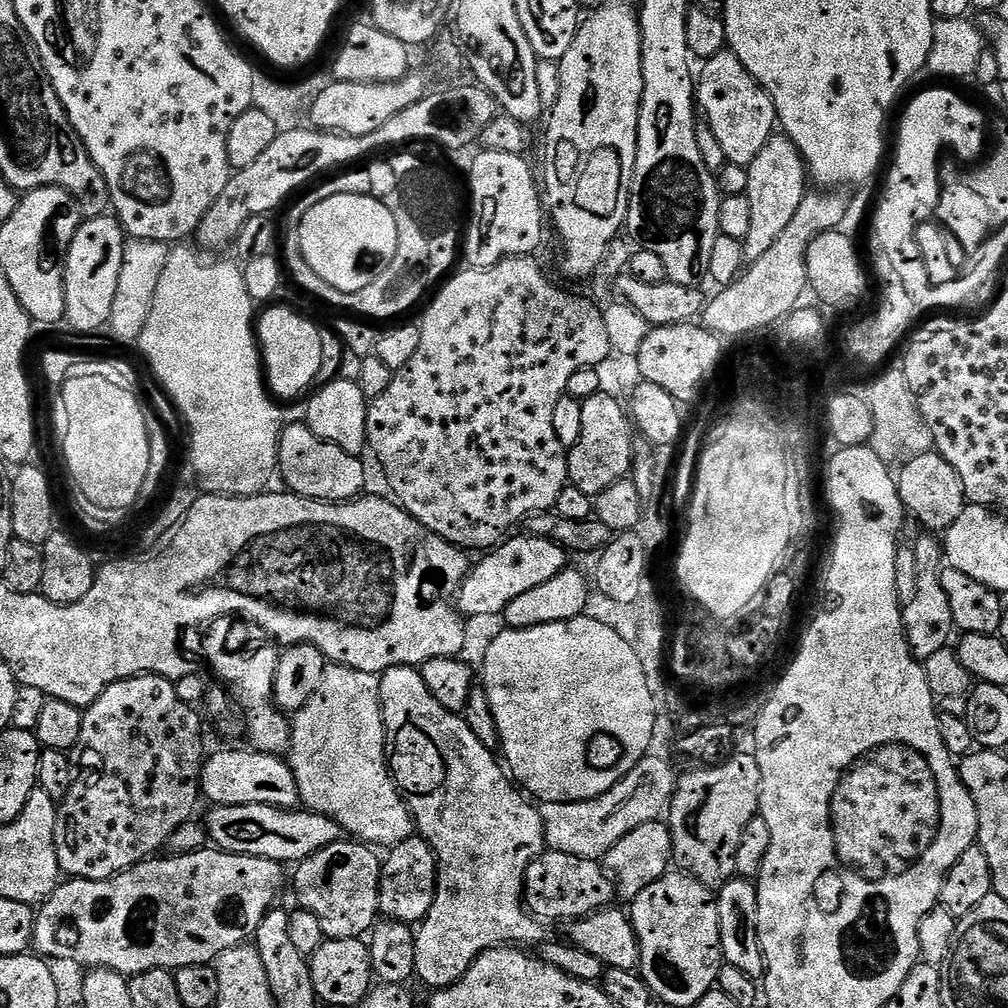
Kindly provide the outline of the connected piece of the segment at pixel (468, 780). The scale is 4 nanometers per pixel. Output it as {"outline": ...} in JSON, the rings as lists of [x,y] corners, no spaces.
{"outline":[[[394,666],[383,672],[380,676],[380,701],[382,702],[382,714],[384,715],[384,739],[387,751],[390,753],[392,779],[396,781],[396,787],[406,797],[408,807],[412,810],[415,831],[432,847],[436,855],[436,897],[434,898],[434,906],[430,906],[428,917],[415,929],[415,979],[417,981],[420,979],[428,987],[428,990],[449,988],[450,985],[456,984],[462,978],[462,974],[466,974],[466,970],[470,970],[472,963],[486,950],[508,945],[532,946],[528,944],[533,944],[533,946],[539,946],[553,943],[554,936],[552,936],[551,930],[548,929],[551,927],[547,923],[533,918],[523,901],[526,870],[530,866],[530,862],[534,862],[534,858],[538,858],[546,848],[544,823],[540,817],[539,807],[513,783],[509,773],[502,767],[501,761],[499,759],[496,761],[492,757],[494,755],[493,749],[486,747],[475,736],[474,730],[470,730],[470,726],[465,722],[463,715],[446,710],[442,706],[442,702],[438,702],[438,698],[434,698],[434,694],[430,692],[430,686],[426,686],[424,673],[419,667]]]}

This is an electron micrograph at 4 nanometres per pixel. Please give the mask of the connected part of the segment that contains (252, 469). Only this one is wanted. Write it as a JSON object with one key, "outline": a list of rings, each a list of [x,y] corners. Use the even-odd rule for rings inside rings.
{"outline":[[[176,246],[169,251],[166,270],[162,270],[150,318],[142,330],[138,347],[144,351],[153,374],[172,395],[192,431],[190,464],[196,469],[201,489],[218,496],[259,496],[269,487],[268,479],[277,475],[280,433],[286,427],[286,420],[280,417],[281,405],[266,387],[262,353],[254,331],[254,302],[246,290],[239,263],[220,260],[217,264],[207,264],[199,251],[191,252],[184,247],[188,246]]]}

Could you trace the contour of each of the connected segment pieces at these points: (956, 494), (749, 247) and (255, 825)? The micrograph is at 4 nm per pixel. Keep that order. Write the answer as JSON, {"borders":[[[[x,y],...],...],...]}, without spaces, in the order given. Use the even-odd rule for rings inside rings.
{"borders":[[[[923,452],[920,456],[911,457],[898,472],[898,487],[900,500],[904,503],[907,515],[912,516],[918,523],[932,534],[940,534],[943,528],[957,523],[966,506],[962,478],[958,478],[958,470],[946,462],[939,452]]],[[[773,134],[766,146],[762,146],[762,150],[758,152],[758,158],[747,164],[746,169],[749,174],[746,195],[750,202],[750,234],[746,234],[744,239],[744,258],[745,261],[753,262],[774,245],[781,237],[782,230],[793,221],[794,215],[798,213],[798,206],[806,195],[810,177],[800,151],[783,134]]],[[[216,806],[211,809],[206,827],[208,839],[221,852],[257,856],[281,862],[299,862],[342,838],[338,822],[317,812],[258,806]]]]}

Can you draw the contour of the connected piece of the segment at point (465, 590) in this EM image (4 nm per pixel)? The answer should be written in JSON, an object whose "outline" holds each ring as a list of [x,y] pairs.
{"outline":[[[523,535],[516,536],[513,540],[505,539],[485,555],[488,556],[485,560],[480,560],[477,564],[475,561],[460,587],[458,597],[458,607],[465,617],[499,617],[506,610],[506,606],[510,606],[510,602],[518,598],[518,594],[526,594],[526,590],[534,590],[542,586],[542,582],[550,582],[550,578],[564,571],[570,559],[565,549],[541,536]]]}

